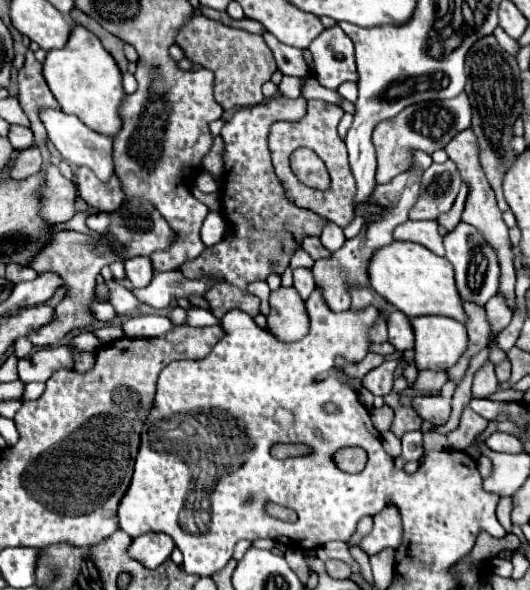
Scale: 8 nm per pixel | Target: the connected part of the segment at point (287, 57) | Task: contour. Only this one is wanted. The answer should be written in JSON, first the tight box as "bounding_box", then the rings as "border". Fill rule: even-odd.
{"bounding_box":[264,32,312,76],"border":[[[264,32],[264,40],[266,44],[270,46],[274,58],[276,58],[276,64],[278,64],[278,70],[286,76],[310,76],[312,70],[308,68],[306,60],[304,60],[304,52],[302,50],[296,50],[296,48],[288,48],[286,44],[280,44],[280,40],[276,40],[276,36],[272,36],[270,32]]]}

